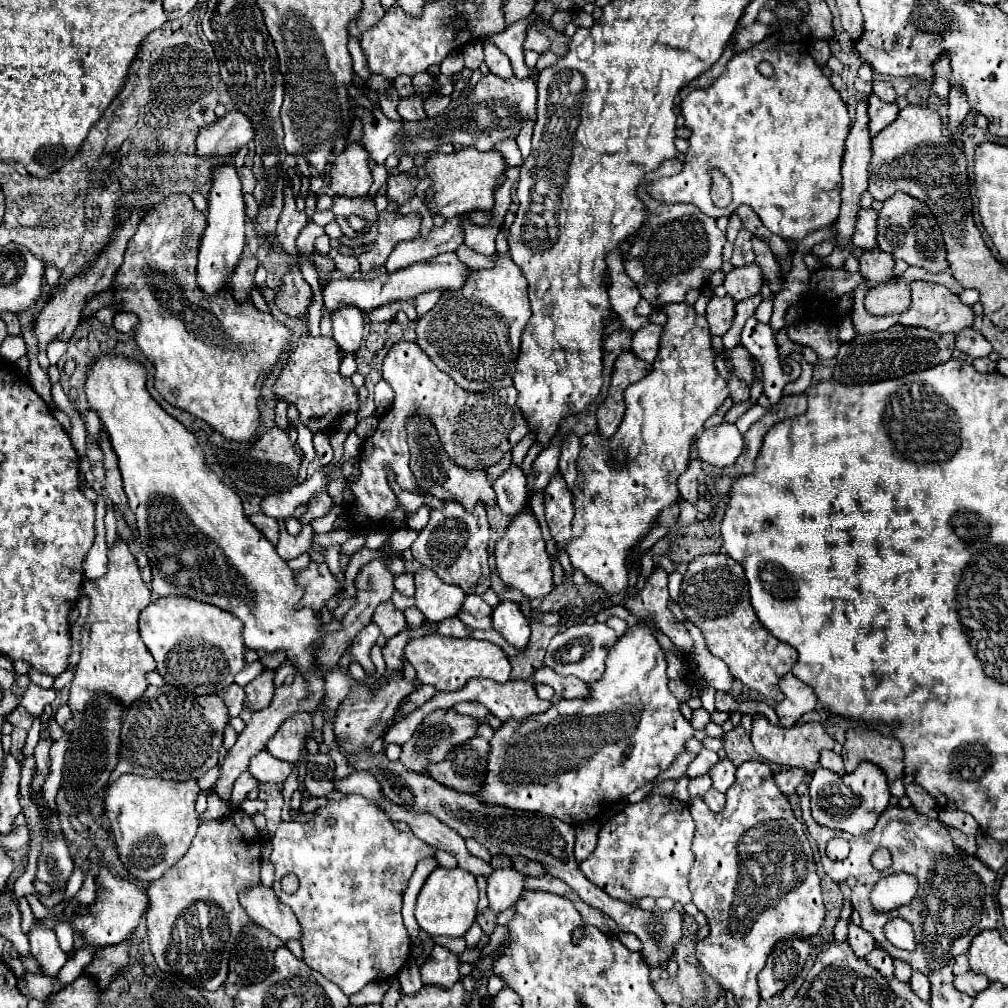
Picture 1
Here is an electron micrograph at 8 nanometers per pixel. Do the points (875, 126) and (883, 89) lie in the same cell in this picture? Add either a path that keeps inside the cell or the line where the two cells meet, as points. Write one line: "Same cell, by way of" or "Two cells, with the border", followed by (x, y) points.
Two cells, with the border (873, 93), (876, 94), (883, 102), (896, 103)

